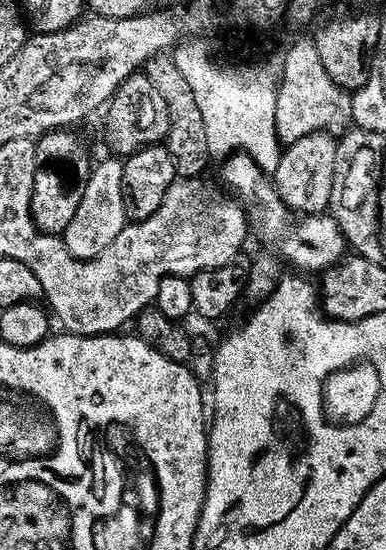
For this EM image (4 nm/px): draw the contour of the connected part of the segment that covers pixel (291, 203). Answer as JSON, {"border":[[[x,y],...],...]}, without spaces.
{"border":[[[322,131],[297,141],[280,154],[279,164],[273,173],[273,182],[275,192],[281,197],[288,212],[295,214],[296,211],[296,216],[299,217],[327,215],[330,212],[333,181],[340,166],[339,147],[335,143],[338,143],[336,136],[326,135]]]}

